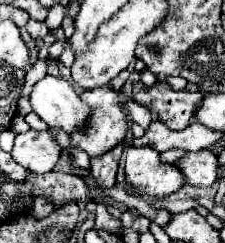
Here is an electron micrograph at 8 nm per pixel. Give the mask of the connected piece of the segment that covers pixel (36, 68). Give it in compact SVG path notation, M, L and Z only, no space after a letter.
M41 58L37 60L29 72L27 72L27 78L25 78L25 88L23 88L23 94L29 94L31 92L31 86L35 82L39 82L43 76L47 76L47 66L49 66L49 58Z

